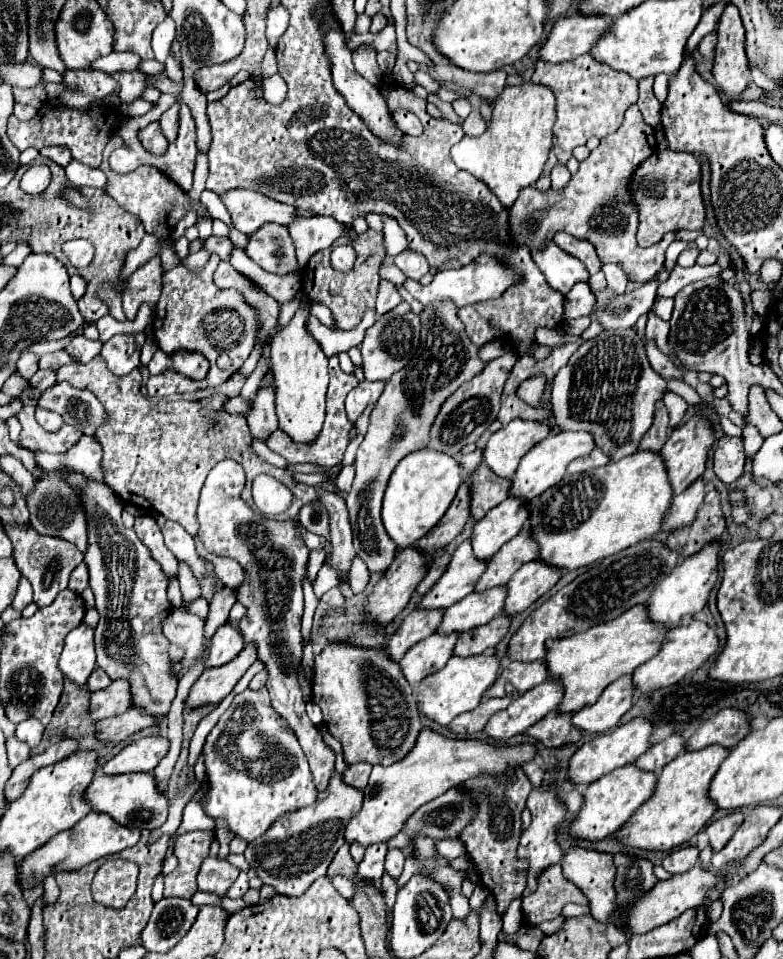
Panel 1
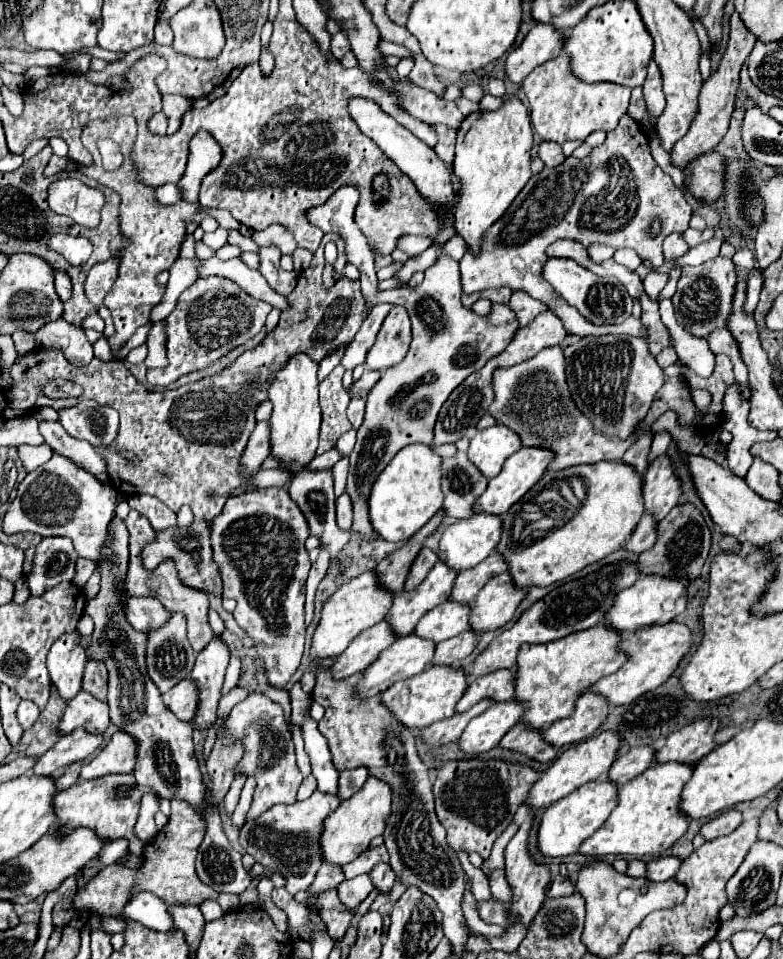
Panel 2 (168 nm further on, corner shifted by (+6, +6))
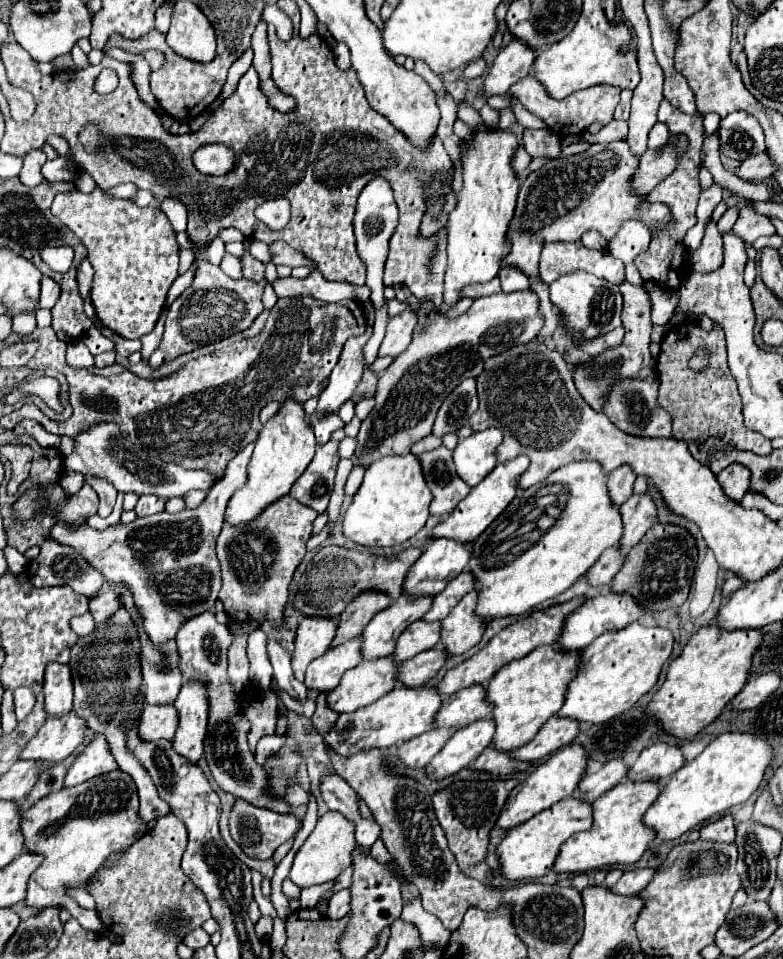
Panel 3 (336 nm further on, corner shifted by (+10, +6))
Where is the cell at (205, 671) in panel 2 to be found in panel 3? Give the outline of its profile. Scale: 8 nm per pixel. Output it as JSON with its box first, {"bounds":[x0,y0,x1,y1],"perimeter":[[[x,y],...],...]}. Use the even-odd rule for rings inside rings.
{"bounds":[171,683,209,763],"perimeter":[[[185,683],[175,701],[175,709],[179,715],[179,725],[171,739],[173,749],[189,763],[197,763],[203,755],[209,717],[207,689],[203,683]]]}

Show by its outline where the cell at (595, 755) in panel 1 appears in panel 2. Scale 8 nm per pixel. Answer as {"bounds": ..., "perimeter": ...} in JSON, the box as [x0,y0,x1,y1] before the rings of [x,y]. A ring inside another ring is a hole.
{"bounds":[527,731,621,809],"perimeter":[[[603,731],[603,733],[599,733],[599,735],[591,737],[591,739],[585,739],[585,741],[577,743],[577,745],[571,745],[567,751],[563,751],[553,761],[553,765],[543,773],[543,777],[531,787],[527,803],[531,807],[535,807],[535,809],[543,809],[543,807],[559,801],[561,797],[569,795],[571,791],[579,789],[581,785],[603,777],[609,771],[609,767],[613,765],[613,761],[617,759],[619,745],[621,745],[621,735],[613,735],[611,731]]]}

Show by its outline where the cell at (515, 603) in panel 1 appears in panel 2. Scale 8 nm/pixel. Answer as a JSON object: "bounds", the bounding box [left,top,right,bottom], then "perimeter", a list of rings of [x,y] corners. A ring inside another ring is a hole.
{"bounds":[471,571,527,633],"perimeter":[[[509,571],[495,575],[477,595],[471,607],[471,629],[477,633],[503,627],[517,611],[527,591],[517,591]]]}

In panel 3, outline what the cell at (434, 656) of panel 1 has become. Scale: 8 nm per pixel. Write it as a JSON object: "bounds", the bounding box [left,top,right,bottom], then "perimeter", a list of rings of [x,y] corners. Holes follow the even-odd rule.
{"bounds":[327,657,397,713],"perimeter":[[[391,657],[365,661],[343,675],[341,683],[327,693],[327,705],[335,713],[353,713],[371,705],[397,683],[397,663]]]}

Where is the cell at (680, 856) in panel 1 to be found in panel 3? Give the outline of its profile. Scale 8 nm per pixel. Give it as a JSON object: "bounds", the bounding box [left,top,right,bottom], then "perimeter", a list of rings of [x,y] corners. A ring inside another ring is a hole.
{"bounds":[609,869,655,895],"perimeter":[[[631,869],[631,871],[625,871],[623,877],[613,887],[609,887],[609,891],[613,891],[615,895],[635,895],[651,881],[653,873],[655,873],[655,869]]]}

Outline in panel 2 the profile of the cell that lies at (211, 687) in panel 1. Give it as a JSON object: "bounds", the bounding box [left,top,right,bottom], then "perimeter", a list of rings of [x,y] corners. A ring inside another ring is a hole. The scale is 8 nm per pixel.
{"bounds":[163,677,197,721],"perimeter":[[[187,677],[177,687],[169,689],[163,695],[165,705],[177,715],[181,721],[191,721],[197,711],[197,685]]]}

